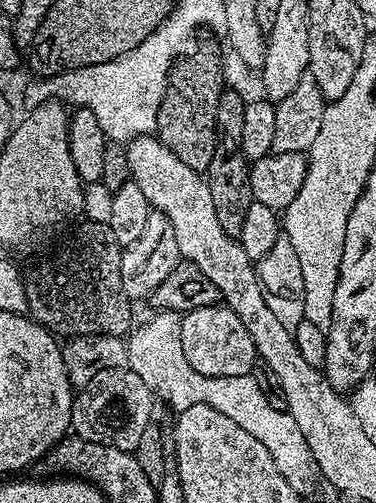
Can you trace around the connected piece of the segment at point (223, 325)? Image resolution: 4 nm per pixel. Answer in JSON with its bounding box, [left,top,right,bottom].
[178,306,259,377]

